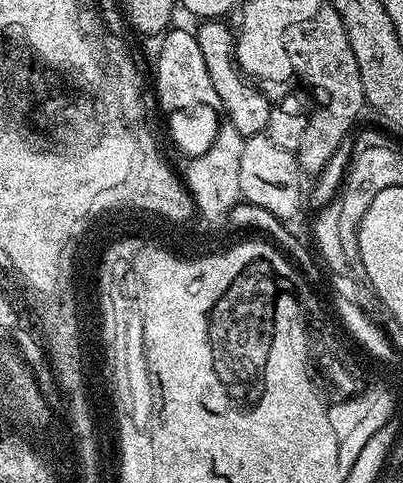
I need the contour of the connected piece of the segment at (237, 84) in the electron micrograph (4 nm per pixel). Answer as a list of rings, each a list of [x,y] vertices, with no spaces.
[[[205,18],[198,23],[201,25],[195,28],[195,35],[199,42],[199,51],[203,53],[207,75],[211,77],[211,83],[215,85],[215,94],[219,94],[220,111],[225,112],[224,119],[232,128],[239,130],[241,136],[259,136],[265,131],[267,118],[271,118],[271,101],[260,92],[262,89],[256,83],[246,79],[241,69],[237,67],[235,32],[225,23],[226,21],[221,18]]]

